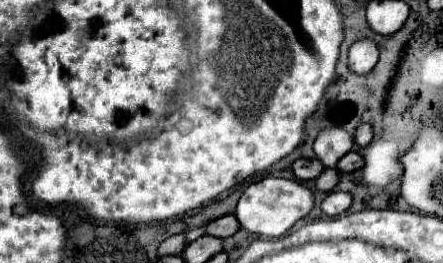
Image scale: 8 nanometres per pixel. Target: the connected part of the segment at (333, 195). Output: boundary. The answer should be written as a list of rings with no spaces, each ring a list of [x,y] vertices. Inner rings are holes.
[[[330,191],[324,197],[320,209],[324,211],[324,215],[336,217],[336,215],[344,213],[350,207],[350,203],[352,203],[352,195],[350,193],[346,193],[346,191]]]

